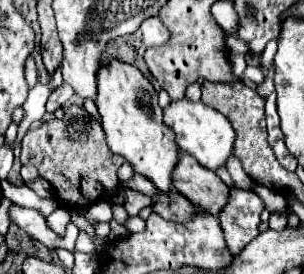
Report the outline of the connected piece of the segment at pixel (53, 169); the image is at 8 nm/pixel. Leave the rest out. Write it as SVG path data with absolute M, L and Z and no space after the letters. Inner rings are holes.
M83 106L63 108L63 118L41 122L29 130L21 142L21 164L35 166L39 176L51 184L55 200L67 210L83 210L99 200L105 200L119 188L117 170L125 162L107 148L103 128Z

